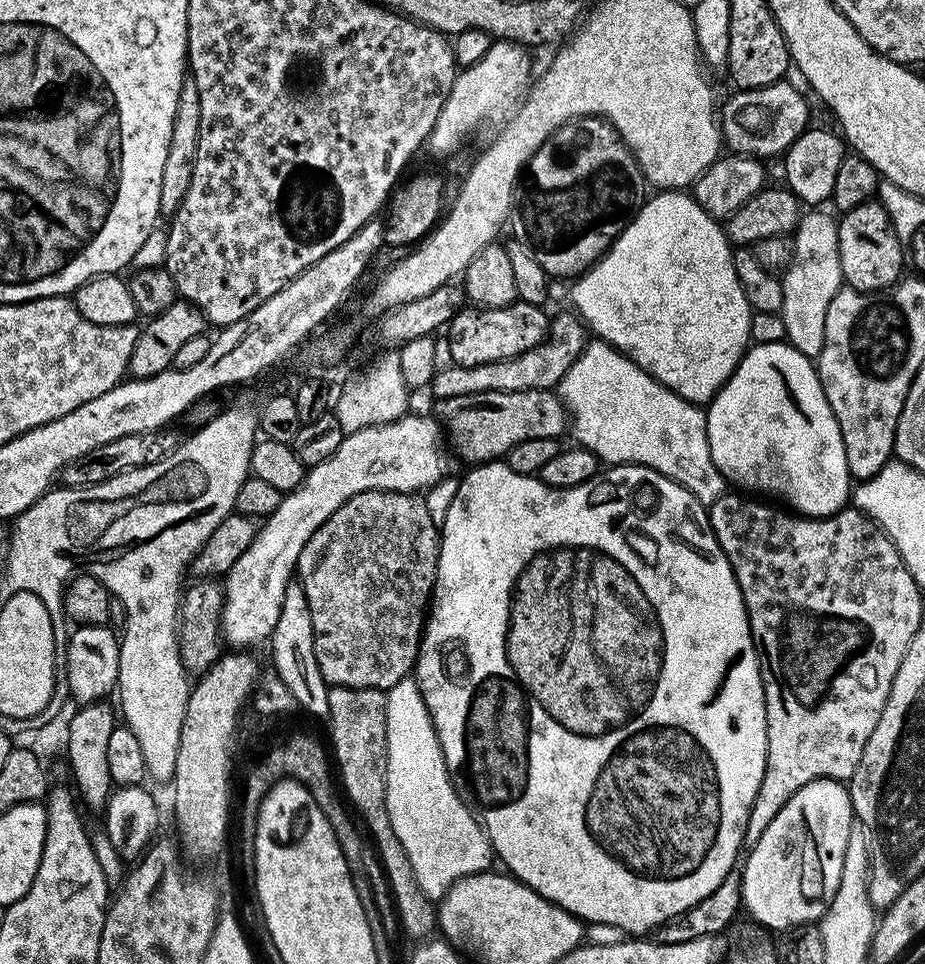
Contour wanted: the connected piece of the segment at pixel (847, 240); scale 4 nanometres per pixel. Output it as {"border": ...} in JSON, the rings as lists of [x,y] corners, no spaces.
{"border":[[[873,198],[862,202],[854,210],[843,213],[839,217],[838,258],[844,275],[843,283],[859,292],[883,292],[901,279],[900,272],[906,268],[906,248],[898,238],[894,226],[890,222],[890,214],[886,214],[879,199]]]}

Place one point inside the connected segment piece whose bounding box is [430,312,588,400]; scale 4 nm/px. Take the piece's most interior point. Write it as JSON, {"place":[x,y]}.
{"place":[542,367]}

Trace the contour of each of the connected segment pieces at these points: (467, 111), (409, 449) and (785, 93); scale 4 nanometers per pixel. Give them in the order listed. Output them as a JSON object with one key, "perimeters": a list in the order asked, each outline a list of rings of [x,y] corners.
{"perimeters":[[[[498,40],[474,66],[457,71],[456,81],[438,114],[438,122],[434,122],[430,130],[426,148],[436,156],[452,156],[483,128],[503,128],[523,104],[534,83],[532,60],[528,55],[530,52],[525,45]]],[[[407,414],[392,423],[345,435],[333,456],[312,466],[304,483],[281,499],[280,505],[259,525],[250,550],[223,577],[224,612],[220,627],[227,643],[229,640],[237,649],[248,650],[253,647],[251,644],[263,640],[265,643],[271,637],[274,626],[278,626],[278,614],[282,614],[286,586],[293,581],[306,542],[338,506],[354,494],[371,489],[424,492],[445,476],[448,462],[440,452],[442,429],[435,417],[428,416]]],[[[781,79],[776,84],[766,85],[765,88],[746,89],[733,91],[733,96],[728,101],[723,101],[718,112],[720,121],[720,135],[723,143],[728,144],[733,153],[742,156],[757,158],[779,157],[788,151],[789,146],[809,127],[808,100],[792,84],[787,84],[787,79]]]]}

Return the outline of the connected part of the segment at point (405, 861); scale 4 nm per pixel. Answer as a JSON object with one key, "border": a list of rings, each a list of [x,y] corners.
{"border":[[[329,687],[326,723],[332,727],[330,752],[338,769],[343,795],[358,816],[360,811],[359,819],[362,824],[364,819],[363,827],[366,832],[368,827],[367,835],[370,840],[372,835],[372,840],[376,843],[376,852],[380,855],[380,864],[384,867],[385,874],[388,875],[388,884],[392,887],[393,898],[396,899],[396,912],[400,915],[400,924],[404,927],[405,934],[413,936],[413,941],[420,942],[437,931],[438,908],[429,896],[422,894],[418,878],[414,874],[414,866],[410,866],[410,858],[406,858],[406,850],[402,850],[402,842],[398,842],[398,834],[394,834],[394,826],[390,826],[390,814],[386,806],[387,701],[387,695],[378,688]]]}

